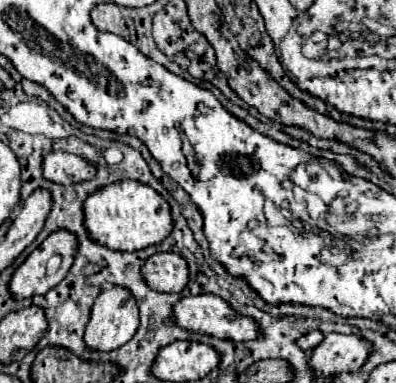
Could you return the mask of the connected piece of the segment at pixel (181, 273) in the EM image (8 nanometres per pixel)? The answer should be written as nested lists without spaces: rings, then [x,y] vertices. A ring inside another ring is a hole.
[[[155,253],[143,263],[143,281],[161,293],[179,293],[187,281],[187,263],[177,253]]]

